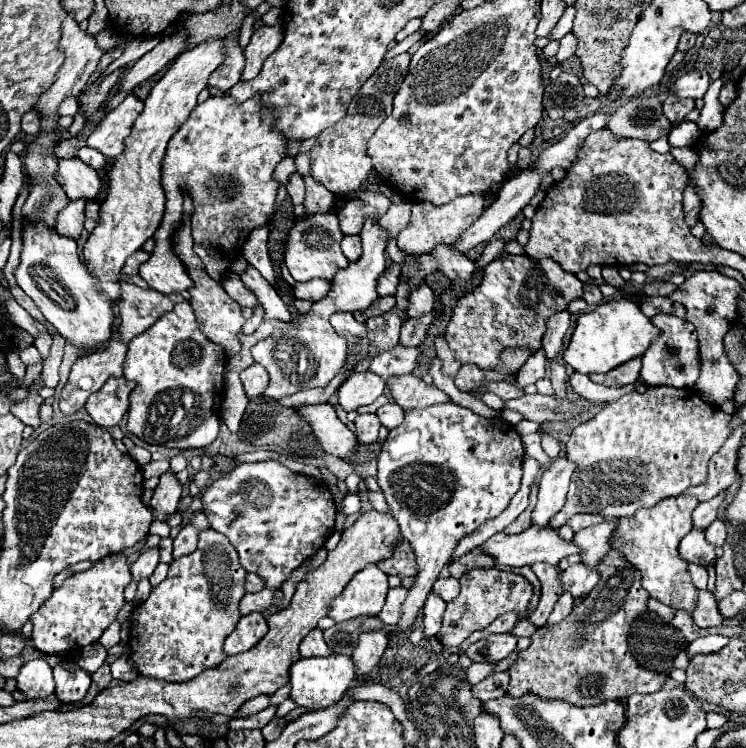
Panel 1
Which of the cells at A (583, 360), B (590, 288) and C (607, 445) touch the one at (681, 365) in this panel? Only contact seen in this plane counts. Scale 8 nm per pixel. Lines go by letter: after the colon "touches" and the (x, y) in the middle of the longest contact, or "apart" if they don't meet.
A: touches (654, 337)
B: apart
C: touches (671, 385)

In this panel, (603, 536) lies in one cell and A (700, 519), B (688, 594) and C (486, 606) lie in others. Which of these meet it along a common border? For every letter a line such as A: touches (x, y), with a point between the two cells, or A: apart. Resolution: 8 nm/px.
A: apart
B: touches (613, 533)
C: apart

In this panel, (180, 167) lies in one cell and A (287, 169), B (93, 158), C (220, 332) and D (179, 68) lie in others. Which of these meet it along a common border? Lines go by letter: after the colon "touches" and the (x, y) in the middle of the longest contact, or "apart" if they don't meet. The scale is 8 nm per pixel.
A: touches (274, 171)
B: apart
C: touches (193, 243)
D: touches (161, 168)

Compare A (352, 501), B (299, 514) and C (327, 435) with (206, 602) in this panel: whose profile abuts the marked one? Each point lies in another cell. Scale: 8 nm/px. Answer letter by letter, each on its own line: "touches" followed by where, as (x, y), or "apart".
A: apart
B: touches (231, 545)
C: apart

